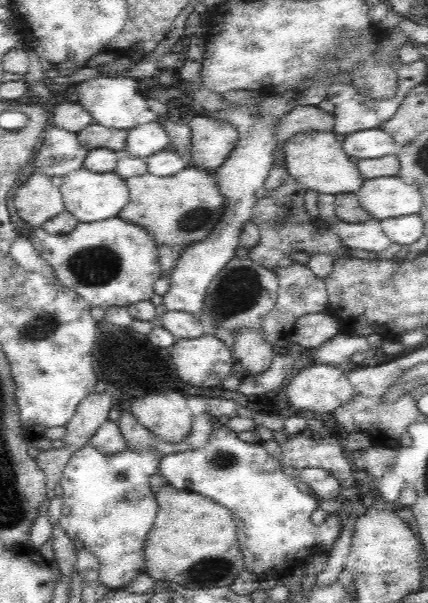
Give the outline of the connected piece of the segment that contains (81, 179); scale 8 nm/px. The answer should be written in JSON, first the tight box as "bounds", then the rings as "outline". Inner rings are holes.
{"bounds":[60,167,129,223],"outline":[[[84,167],[71,171],[62,178],[60,192],[65,210],[84,223],[116,217],[129,201],[129,190],[124,178],[120,178],[116,172],[94,173]]]}

